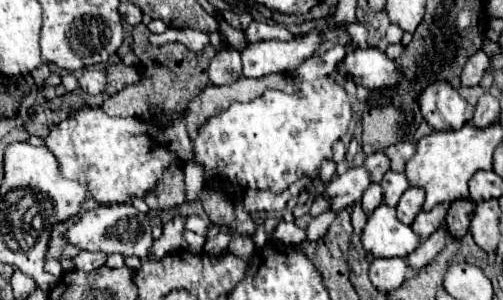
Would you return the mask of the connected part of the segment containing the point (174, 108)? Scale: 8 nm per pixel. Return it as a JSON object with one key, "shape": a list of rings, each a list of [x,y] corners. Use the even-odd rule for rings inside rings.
{"shape":[[[144,23],[136,25],[132,31],[134,37],[134,55],[140,59],[140,81],[134,83],[128,89],[122,89],[120,93],[116,93],[114,97],[106,97],[106,101],[102,103],[102,109],[108,115],[120,115],[120,117],[130,117],[130,115],[140,115],[142,119],[148,117],[148,105],[150,103],[158,103],[164,111],[168,111],[170,115],[176,113],[188,113],[188,101],[200,91],[204,89],[204,81],[208,83],[208,79],[200,79],[200,53],[190,51],[184,45],[176,43],[164,43],[160,47],[152,47],[148,43],[150,31]]]}

